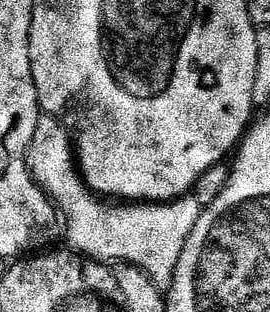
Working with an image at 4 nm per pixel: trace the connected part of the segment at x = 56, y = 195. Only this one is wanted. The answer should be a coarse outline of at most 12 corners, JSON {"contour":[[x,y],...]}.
{"contour":[[59,119],[36,121],[26,168],[75,251],[135,266],[168,206],[103,204]]}

